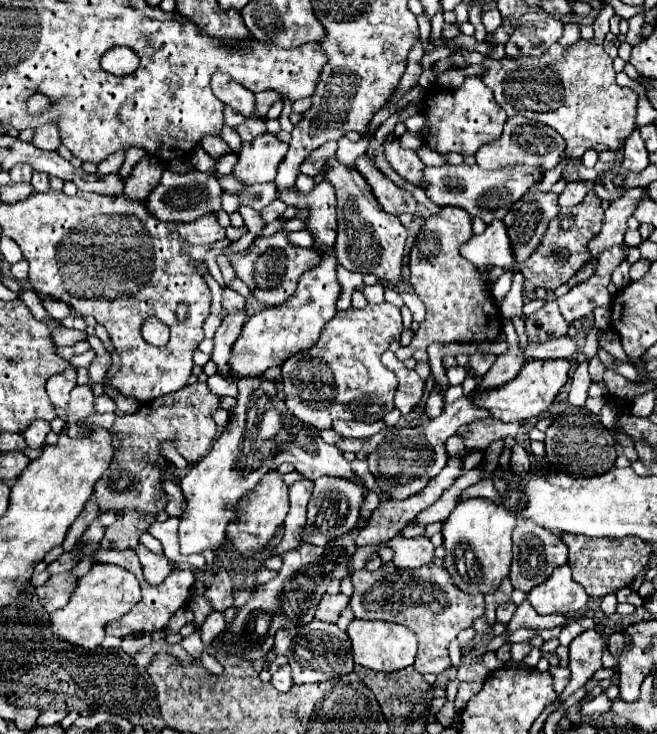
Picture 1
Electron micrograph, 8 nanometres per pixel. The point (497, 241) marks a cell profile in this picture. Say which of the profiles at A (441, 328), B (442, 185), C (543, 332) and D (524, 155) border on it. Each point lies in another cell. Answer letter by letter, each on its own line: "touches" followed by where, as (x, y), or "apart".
A: touches (464, 257)
B: touches (493, 221)
C: apart
D: apart

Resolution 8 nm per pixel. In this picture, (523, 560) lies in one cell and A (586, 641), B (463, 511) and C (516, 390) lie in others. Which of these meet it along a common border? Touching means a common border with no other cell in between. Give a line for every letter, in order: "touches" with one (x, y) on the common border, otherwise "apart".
A: apart
B: touches (512, 546)
C: apart

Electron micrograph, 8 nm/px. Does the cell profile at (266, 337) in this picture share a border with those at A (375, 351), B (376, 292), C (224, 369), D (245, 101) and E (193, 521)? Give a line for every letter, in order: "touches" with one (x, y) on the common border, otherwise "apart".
A: touches (314, 343)
B: apart
C: touches (233, 346)
D: apart
E: touches (249, 375)

